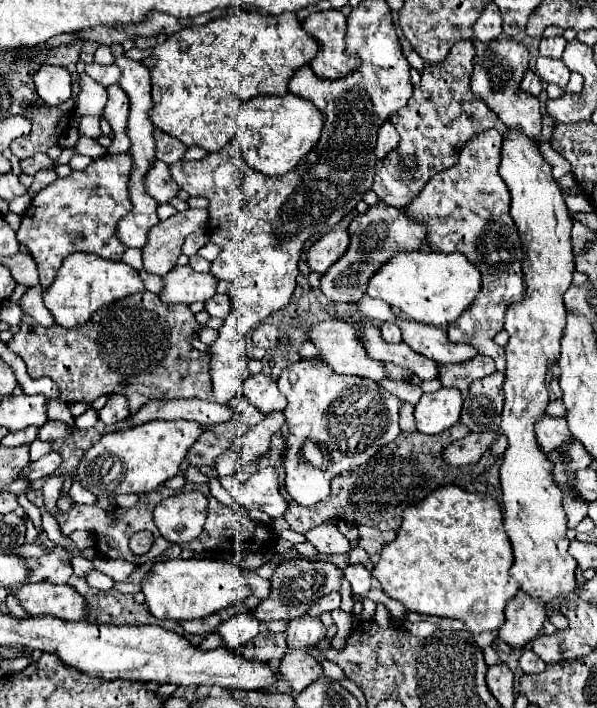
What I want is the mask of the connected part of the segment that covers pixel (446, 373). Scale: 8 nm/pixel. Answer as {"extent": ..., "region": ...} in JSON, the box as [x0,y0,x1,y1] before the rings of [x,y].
{"extent":[439,355,495,393],"region":[[[477,355],[465,363],[439,365],[439,379],[443,387],[455,387],[463,393],[463,391],[469,391],[473,381],[483,379],[485,375],[491,375],[493,371],[495,371],[493,359]]]}

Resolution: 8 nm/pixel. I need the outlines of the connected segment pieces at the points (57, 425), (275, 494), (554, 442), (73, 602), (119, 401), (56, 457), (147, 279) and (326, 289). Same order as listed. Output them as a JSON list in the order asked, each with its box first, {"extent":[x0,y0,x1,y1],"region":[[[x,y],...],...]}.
[{"extent":[39,421,77,441],"region":[[[47,421],[45,427],[39,429],[39,439],[41,439],[41,441],[65,439],[65,437],[71,437],[75,431],[77,431],[75,427],[69,427],[69,425],[63,423],[63,421]]]},{"extent":[233,467,287,517],"region":[[[273,467],[259,469],[259,473],[251,475],[245,483],[239,483],[233,497],[241,507],[261,509],[271,517],[281,517],[287,509],[287,501],[279,489],[277,471]]]},{"extent":[535,415,575,453],"region":[[[545,415],[545,417],[537,423],[535,433],[537,433],[537,441],[539,441],[539,445],[541,445],[541,449],[543,449],[545,453],[551,453],[551,451],[555,451],[557,447],[561,447],[563,443],[571,443],[571,441],[575,439],[575,437],[571,435],[565,419],[549,417],[549,415]]]},{"extent":[11,581,87,621],"region":[[[47,581],[41,583],[25,583],[19,589],[11,589],[11,595],[19,599],[19,605],[31,615],[53,615],[63,621],[81,621],[87,615],[87,601],[83,595],[79,595],[71,585],[53,585]]]},{"extent":[99,395,129,427],"region":[[[109,395],[107,405],[99,411],[99,419],[109,427],[127,419],[127,415],[129,415],[129,407],[127,407],[127,399],[123,395]]]},{"extent":[19,453,61,481],"region":[[[47,453],[45,457],[29,463],[21,473],[19,473],[19,479],[27,479],[27,481],[37,481],[37,479],[45,479],[45,477],[51,477],[57,467],[61,465],[61,455],[59,453]]]},{"extent":[139,271,161,293],"region":[[[139,271],[139,277],[141,277],[145,289],[149,289],[149,291],[153,291],[153,293],[157,293],[157,291],[161,289],[161,277],[149,275],[147,271]]]},{"extent":[321,203,425,303],"region":[[[385,203],[369,207],[367,213],[355,215],[349,223],[349,235],[351,245],[347,253],[337,263],[333,263],[325,275],[321,275],[321,291],[331,301],[357,303],[365,295],[365,281],[369,281],[369,275],[373,275],[373,271],[377,271],[385,259],[399,251],[425,249],[425,227],[421,227],[421,223],[413,223],[401,209],[389,207]]]}]

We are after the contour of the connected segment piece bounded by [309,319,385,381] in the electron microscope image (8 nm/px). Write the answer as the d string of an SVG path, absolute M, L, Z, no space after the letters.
M325 321L311 329L309 341L319 349L319 357L339 375L359 375L373 381L383 381L383 363L377 363L365 355L353 327L343 321Z

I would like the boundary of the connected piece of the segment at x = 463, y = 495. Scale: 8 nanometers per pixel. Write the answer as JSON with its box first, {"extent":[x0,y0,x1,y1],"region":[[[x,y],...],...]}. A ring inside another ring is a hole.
{"extent":[371,485,519,633],"region":[[[445,485],[425,497],[419,505],[405,509],[403,515],[395,541],[381,549],[379,561],[371,571],[371,575],[381,583],[385,595],[399,601],[407,611],[459,619],[471,633],[497,631],[505,621],[503,609],[507,599],[515,597],[519,591],[519,583],[509,575],[513,551],[503,529],[499,503],[491,497],[469,493],[457,485]]]}

